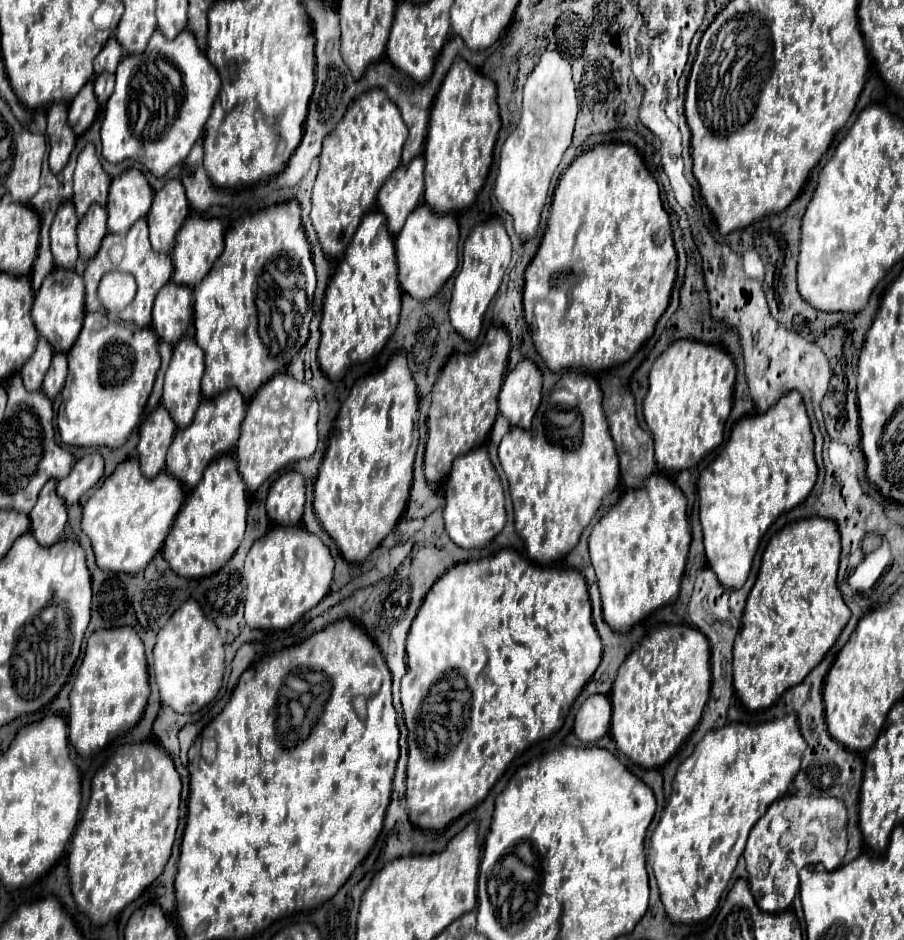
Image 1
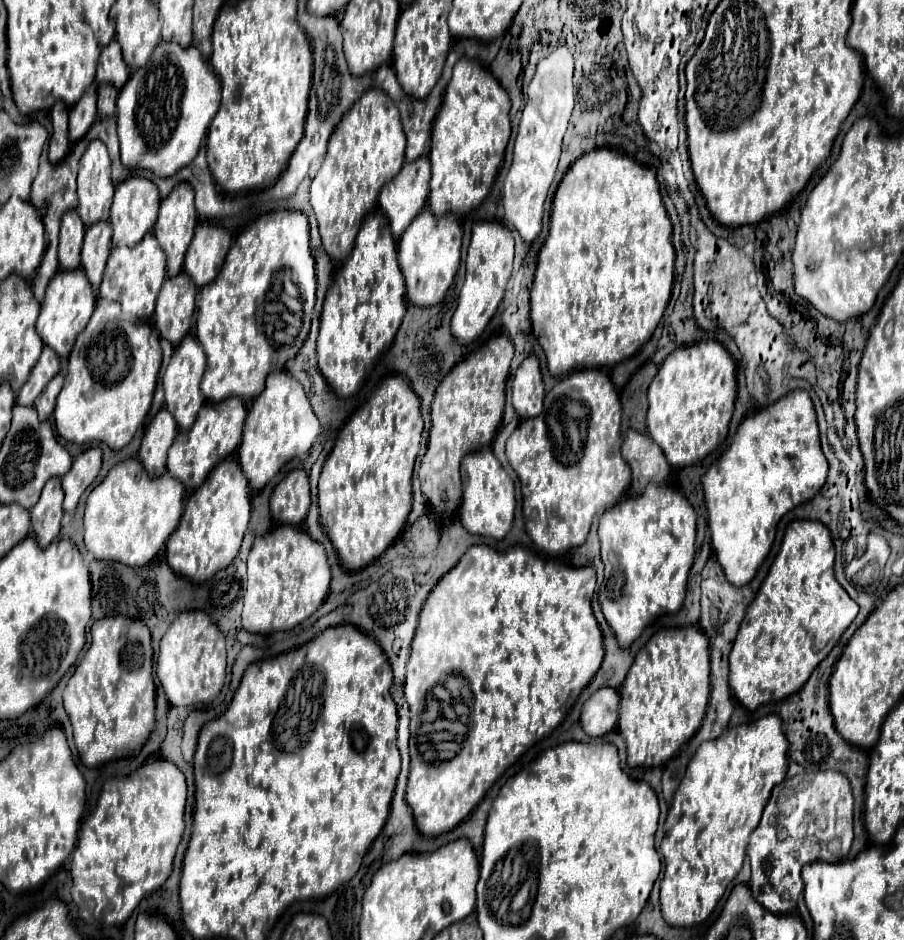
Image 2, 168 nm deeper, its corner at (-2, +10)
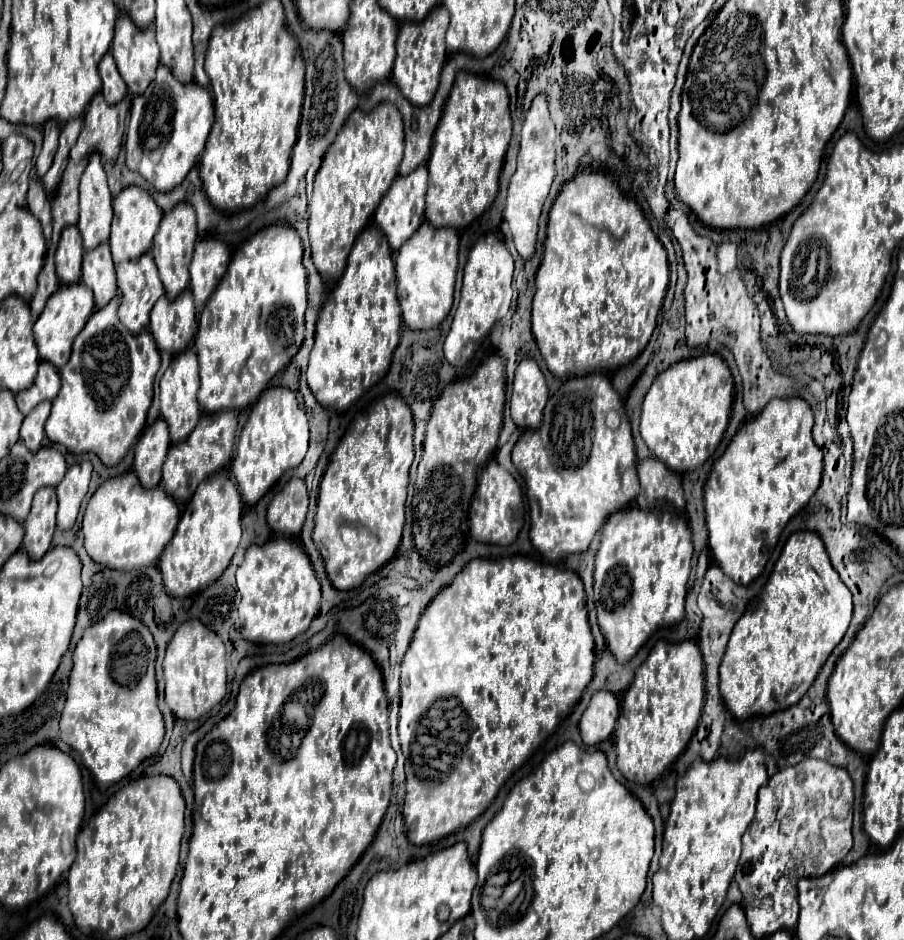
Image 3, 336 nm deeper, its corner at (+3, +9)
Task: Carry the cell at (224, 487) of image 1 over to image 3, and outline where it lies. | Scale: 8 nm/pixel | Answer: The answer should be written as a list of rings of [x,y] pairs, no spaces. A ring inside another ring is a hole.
[[[215,472],[199,484],[179,520],[175,536],[159,558],[159,570],[169,596],[183,598],[199,592],[223,574],[241,540],[241,512],[239,488],[225,472]]]

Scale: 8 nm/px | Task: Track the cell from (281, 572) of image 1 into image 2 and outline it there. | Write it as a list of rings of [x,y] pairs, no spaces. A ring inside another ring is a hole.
[[[276,527],[264,537],[258,537],[248,555],[248,589],[244,595],[244,611],[242,611],[242,627],[250,633],[276,633],[290,631],[302,621],[306,621],[326,599],[330,585],[330,567],[326,561],[324,547],[310,539],[298,527]]]

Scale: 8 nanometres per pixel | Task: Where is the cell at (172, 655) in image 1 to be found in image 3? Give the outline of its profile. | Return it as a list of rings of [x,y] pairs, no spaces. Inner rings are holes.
[[[199,620],[183,622],[167,644],[163,660],[165,702],[181,720],[197,720],[217,706],[227,692],[225,670],[225,644],[221,638],[203,626]]]

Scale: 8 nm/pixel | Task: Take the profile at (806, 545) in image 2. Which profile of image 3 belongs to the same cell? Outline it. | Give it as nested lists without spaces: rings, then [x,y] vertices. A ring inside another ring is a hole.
[[[809,530],[795,532],[787,540],[779,560],[775,562],[763,592],[759,594],[759,598],[751,600],[747,612],[739,618],[731,632],[731,640],[719,668],[719,692],[727,708],[743,720],[749,716],[767,714],[793,706],[809,690],[827,656],[841,642],[843,634],[849,628],[851,614],[851,592],[847,590],[847,586],[843,586],[839,574],[833,570],[821,536]]]

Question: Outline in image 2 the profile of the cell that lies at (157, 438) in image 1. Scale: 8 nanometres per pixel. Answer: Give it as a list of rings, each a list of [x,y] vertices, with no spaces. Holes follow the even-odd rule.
[[[160,409],[158,415],[146,427],[140,447],[140,461],[150,477],[160,477],[166,471],[166,453],[178,433],[176,421],[168,409]]]

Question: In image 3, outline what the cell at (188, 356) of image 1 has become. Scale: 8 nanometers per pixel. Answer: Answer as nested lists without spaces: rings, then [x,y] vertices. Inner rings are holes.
[[[193,350],[179,352],[179,356],[173,358],[171,366],[165,370],[165,374],[159,380],[159,400],[161,400],[161,416],[169,426],[171,440],[181,442],[185,440],[191,430],[195,428],[199,420],[199,404],[197,404],[197,390],[199,390],[199,366],[197,366],[197,354]]]

